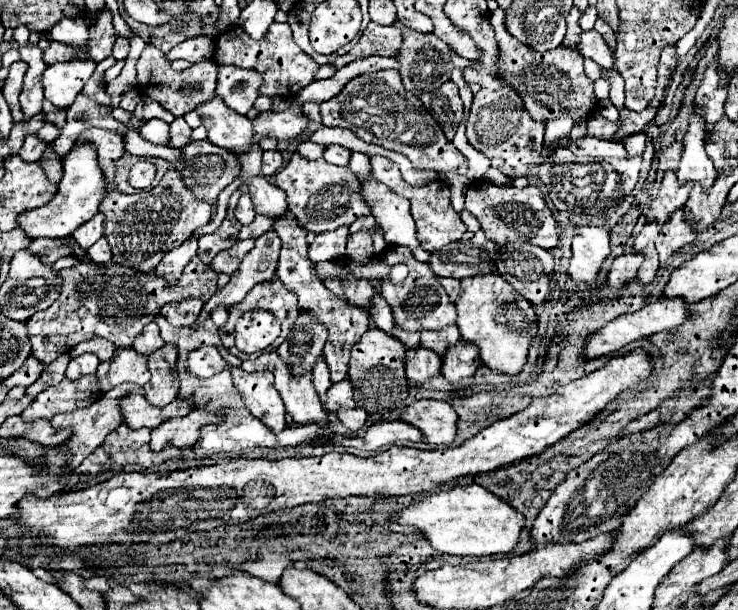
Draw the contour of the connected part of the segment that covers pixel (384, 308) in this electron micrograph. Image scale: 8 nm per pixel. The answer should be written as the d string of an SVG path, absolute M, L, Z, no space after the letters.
M375 294L371 300L371 320L385 330L387 334L391 334L393 330L393 318L391 318L391 310L381 294Z

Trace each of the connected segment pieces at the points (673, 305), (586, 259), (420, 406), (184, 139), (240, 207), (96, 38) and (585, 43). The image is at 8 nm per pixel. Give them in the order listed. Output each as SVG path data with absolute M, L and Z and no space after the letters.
M659 298L647 306L643 306L641 310L633 312L633 314L623 314L623 316L617 316L615 320L611 320L609 324L597 328L593 334L587 336L585 340L585 348L583 348L583 358L585 360L591 360L591 358L601 358L605 354L611 354L639 338L649 338L651 334L657 334L661 330L667 330L667 328L675 328L679 326L681 322L685 322L685 318L689 318L689 310L687 310L687 304L681 302L681 298Z
M581 226L571 240L571 278L577 284L593 284L609 252L609 232L605 228Z
M417 400L399 414L399 420L419 428L423 442L431 446L449 446L457 434L457 414L447 402Z
M175 118L175 122L171 124L171 140L169 140L169 146L181 150L189 142L191 142L191 128L185 124L183 118Z
M243 194L239 198L239 204L235 208L235 218L241 222L241 224L251 224L253 218L255 218L255 206L249 198L249 194Z
M103 10L99 14L97 24L89 28L89 34L91 34L91 40L89 40L87 52L95 62L101 62L105 56L111 54L111 48L115 42L115 28L111 24L111 12L109 10Z
M595 30L583 32L581 34L581 44L579 44L579 52L585 58L595 60L599 66L603 68L613 68L613 52L607 46L607 42L603 40L601 34L597 34Z

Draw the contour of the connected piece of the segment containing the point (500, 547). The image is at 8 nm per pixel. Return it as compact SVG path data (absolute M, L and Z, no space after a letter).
M477 484L455 486L451 490L429 494L423 500L393 512L389 520L417 528L437 552L451 556L507 554L517 544L517 538L525 526L523 514Z

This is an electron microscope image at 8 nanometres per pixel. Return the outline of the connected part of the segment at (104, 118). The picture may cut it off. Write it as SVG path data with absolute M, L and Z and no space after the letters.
M83 94L77 96L77 100L73 102L73 106L67 110L67 124L61 130L61 136L53 142L53 148L57 150L57 154L65 154L71 150L73 142L77 140L77 136L87 130L87 128L103 128L114 131L121 136L127 132L123 125L111 116L111 108L103 106Z

